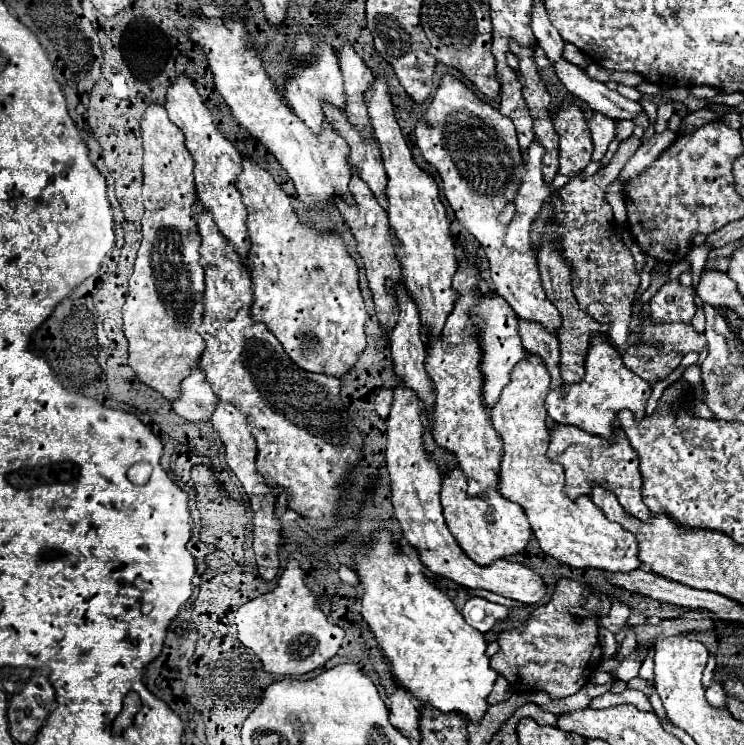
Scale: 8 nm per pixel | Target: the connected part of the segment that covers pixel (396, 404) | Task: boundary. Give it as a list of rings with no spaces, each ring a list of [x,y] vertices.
[[[399,382],[399,386],[393,390],[393,406],[387,418],[385,462],[387,472],[391,476],[391,496],[395,508],[393,514],[401,524],[403,536],[407,538],[411,548],[417,550],[421,562],[437,576],[445,576],[465,588],[483,588],[523,604],[541,602],[547,594],[547,588],[537,572],[509,560],[497,560],[491,566],[477,566],[465,556],[465,552],[459,548],[457,540],[449,532],[439,502],[441,474],[437,470],[437,464],[433,464],[433,460],[423,448],[425,426],[421,422],[421,408],[421,400],[409,388],[405,388],[403,382]]]

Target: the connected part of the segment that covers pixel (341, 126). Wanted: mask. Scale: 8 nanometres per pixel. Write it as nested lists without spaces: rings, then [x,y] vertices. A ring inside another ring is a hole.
[[[325,104],[323,112],[325,112],[327,120],[335,126],[335,130],[339,132],[339,136],[345,138],[345,142],[349,144],[349,148],[351,148],[351,154],[349,154],[351,166],[359,170],[361,180],[373,190],[373,194],[377,196],[379,204],[385,206],[385,208],[389,208],[389,202],[387,202],[387,196],[385,196],[387,174],[385,174],[383,162],[381,162],[381,152],[377,148],[377,140],[375,138],[363,140],[361,134],[357,132],[357,128],[335,106]]]

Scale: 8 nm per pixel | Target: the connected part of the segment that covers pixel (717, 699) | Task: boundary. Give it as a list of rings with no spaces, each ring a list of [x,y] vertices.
[[[713,682],[713,684],[707,688],[705,696],[707,696],[709,704],[713,704],[713,706],[717,706],[717,708],[727,708],[725,692],[723,692],[723,688],[721,688],[721,684],[719,684],[719,682]]]

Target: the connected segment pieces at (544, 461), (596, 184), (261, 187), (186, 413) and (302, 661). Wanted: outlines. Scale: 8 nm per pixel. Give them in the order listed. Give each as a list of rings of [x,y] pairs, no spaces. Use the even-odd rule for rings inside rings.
[[[527,356],[523,358],[513,374],[511,382],[505,386],[501,400],[491,408],[491,422],[497,430],[499,438],[503,440],[503,458],[501,458],[501,472],[499,472],[499,492],[507,500],[519,504],[525,510],[525,516],[531,522],[531,530],[541,546],[541,550],[559,560],[561,564],[567,564],[569,568],[597,568],[605,572],[633,572],[641,566],[639,560],[639,548],[637,540],[631,532],[623,530],[617,522],[611,522],[605,518],[601,508],[597,508],[589,496],[581,496],[577,500],[571,500],[563,494],[565,486],[565,474],[559,464],[553,464],[545,452],[549,442],[549,426],[547,426],[547,412],[545,412],[545,396],[549,394],[549,372],[539,356]],[[615,550],[623,550],[623,556],[617,558]]]
[[[629,136],[623,140],[613,160],[587,180],[573,178],[563,188],[555,190],[541,208],[539,222],[547,222],[551,216],[557,218],[557,240],[561,240],[561,254],[571,266],[571,284],[575,298],[583,312],[587,312],[599,324],[609,326],[609,338],[615,346],[627,344],[629,318],[635,292],[639,288],[639,276],[635,274],[635,262],[631,252],[623,246],[621,238],[613,234],[613,210],[605,200],[605,188],[619,176],[621,168],[639,148],[641,138]],[[591,192],[591,202],[589,202]]]
[[[243,158],[243,172],[237,178],[237,188],[243,196],[243,204],[247,208],[247,230],[251,238],[249,264],[251,264],[251,280],[253,280],[253,320],[267,324],[273,336],[281,342],[291,360],[309,372],[327,374],[341,378],[351,366],[359,360],[365,350],[365,304],[359,290],[357,264],[347,254],[345,242],[339,234],[321,234],[315,228],[309,228],[299,222],[297,214],[289,204],[289,196],[273,182],[271,174],[263,170],[259,164]]]
[[[195,368],[181,384],[181,398],[173,402],[173,410],[187,422],[201,424],[209,422],[209,416],[217,408],[217,396],[213,394],[209,382],[201,368]]]
[[[291,558],[283,570],[273,592],[243,604],[235,614],[237,640],[251,650],[261,662],[263,670],[279,676],[303,676],[325,666],[341,648],[345,630],[333,626],[317,608],[315,596],[305,586],[305,574]]]

